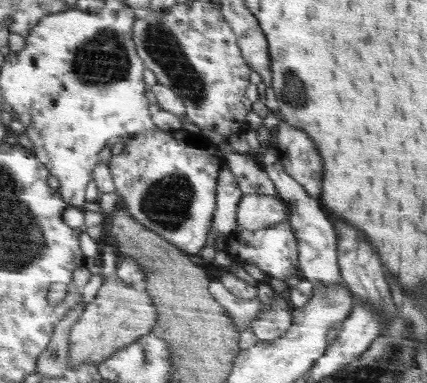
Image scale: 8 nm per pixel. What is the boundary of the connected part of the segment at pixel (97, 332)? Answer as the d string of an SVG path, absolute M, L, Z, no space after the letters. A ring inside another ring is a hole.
M109 277L104 281L95 301L88 302L84 315L73 328L71 335L71 367L82 363L96 366L114 356L119 350L130 346L143 336L149 335L157 326L160 316L155 297L149 290L125 283L119 277Z

